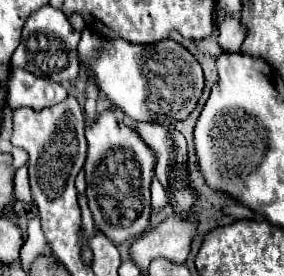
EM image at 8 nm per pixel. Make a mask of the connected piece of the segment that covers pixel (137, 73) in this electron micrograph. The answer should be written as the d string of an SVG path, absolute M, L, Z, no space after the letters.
M85 29L81 35L81 43L79 43L79 59L87 67L89 73L95 73L95 77L101 85L101 93L105 93L107 99L113 105L117 105L133 121L139 119L139 121L153 121L153 123L161 123L161 125L175 125L191 115L191 111L195 109L195 105L203 93L205 81L203 81L201 65L189 51L185 51L185 47L181 43L175 43L173 39L163 39L159 43L151 43L151 45L133 45L133 43L119 39L119 41L105 41L103 49L101 49L101 37L97 37L93 31Z

